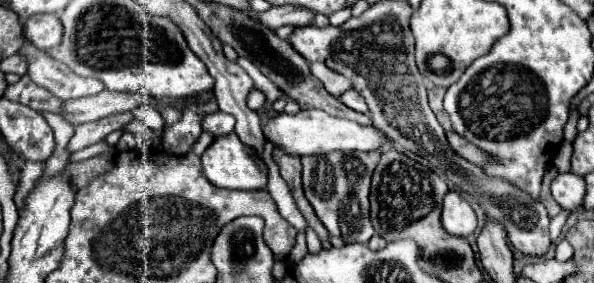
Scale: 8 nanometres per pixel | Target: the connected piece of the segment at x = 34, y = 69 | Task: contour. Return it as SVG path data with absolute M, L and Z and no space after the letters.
M24 42L20 54L28 56L28 76L60 100L94 96L104 90L104 84L100 84L100 80L76 76L74 72L70 72L70 68L64 68L64 64L48 58L44 50L38 50L28 42Z

